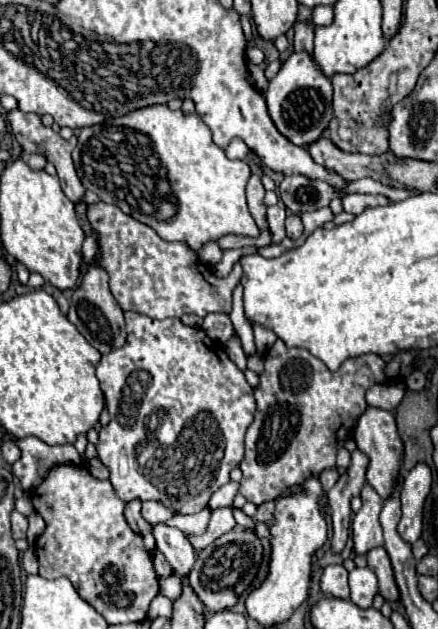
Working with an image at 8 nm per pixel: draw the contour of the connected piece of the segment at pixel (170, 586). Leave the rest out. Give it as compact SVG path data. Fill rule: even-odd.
M175 574L169 576L169 578L161 578L159 584L161 584L161 594L163 596L167 596L169 600L177 600L179 598L179 594L181 594L181 582L179 582L179 578Z

